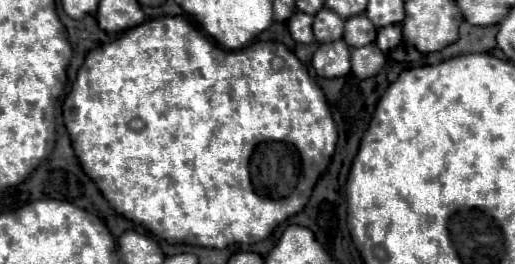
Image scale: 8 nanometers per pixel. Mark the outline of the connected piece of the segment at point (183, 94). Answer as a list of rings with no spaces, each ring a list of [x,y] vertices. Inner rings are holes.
[[[163,16],[155,20],[147,20],[131,30],[127,30],[121,38],[95,48],[87,54],[83,66],[79,68],[79,76],[63,102],[63,118],[65,128],[71,136],[73,150],[85,170],[85,174],[99,186],[109,204],[123,214],[125,218],[143,224],[155,236],[167,242],[181,242],[191,246],[205,248],[227,248],[231,244],[255,244],[267,238],[283,220],[303,210],[307,204],[311,190],[325,170],[327,164],[323,160],[331,160],[335,152],[335,122],[331,120],[331,112],[327,108],[327,100],[317,82],[309,76],[305,66],[297,60],[296,55],[285,45],[278,42],[259,41],[249,44],[239,52],[227,52],[221,46],[213,44],[201,32],[197,32],[183,16]],[[133,118],[143,118],[143,130],[131,130],[129,122]]]

